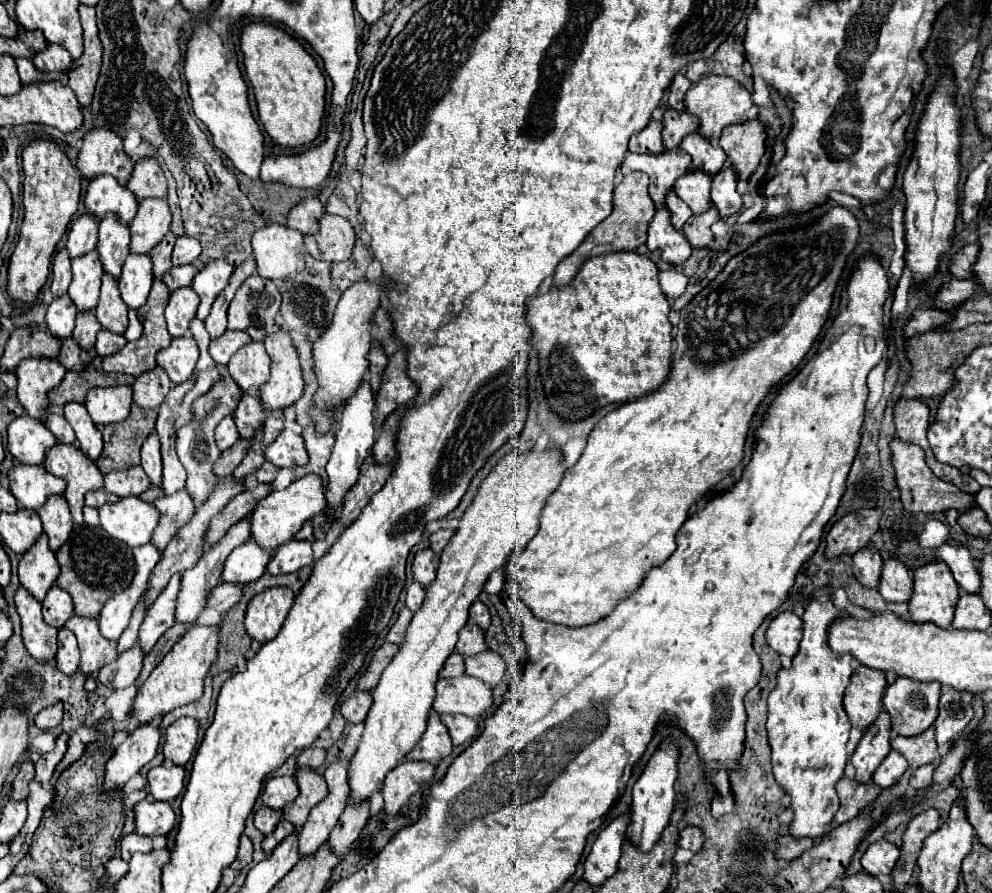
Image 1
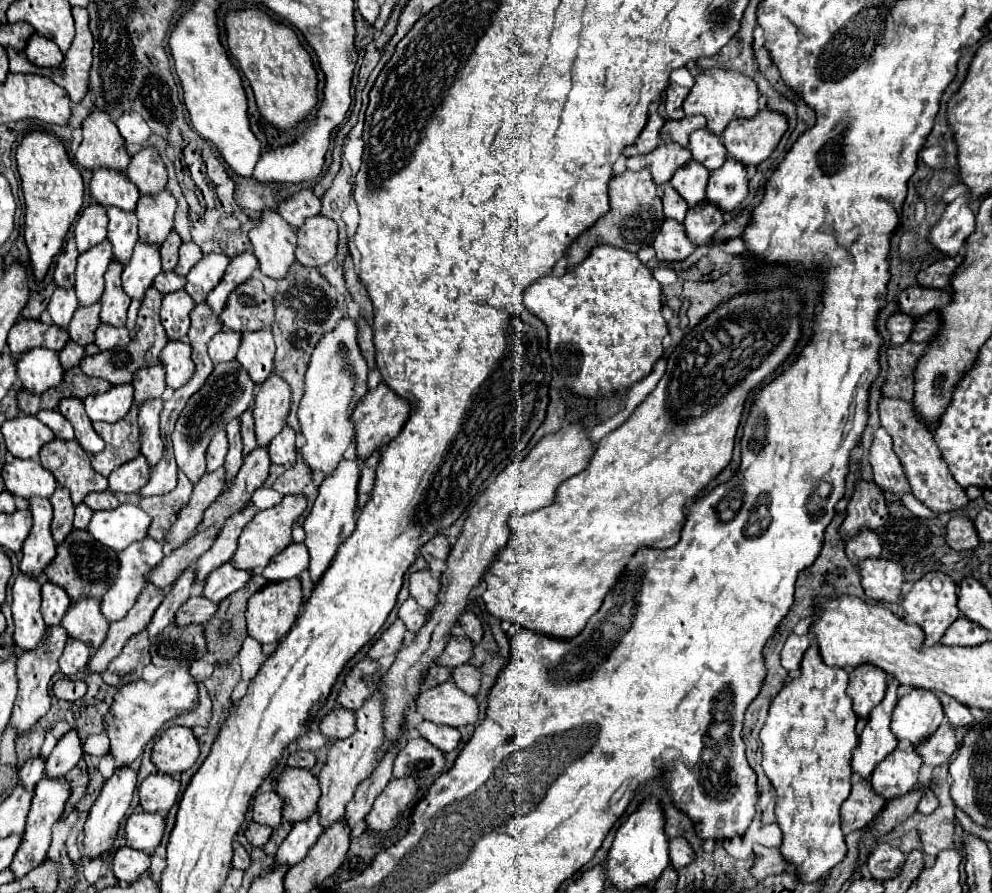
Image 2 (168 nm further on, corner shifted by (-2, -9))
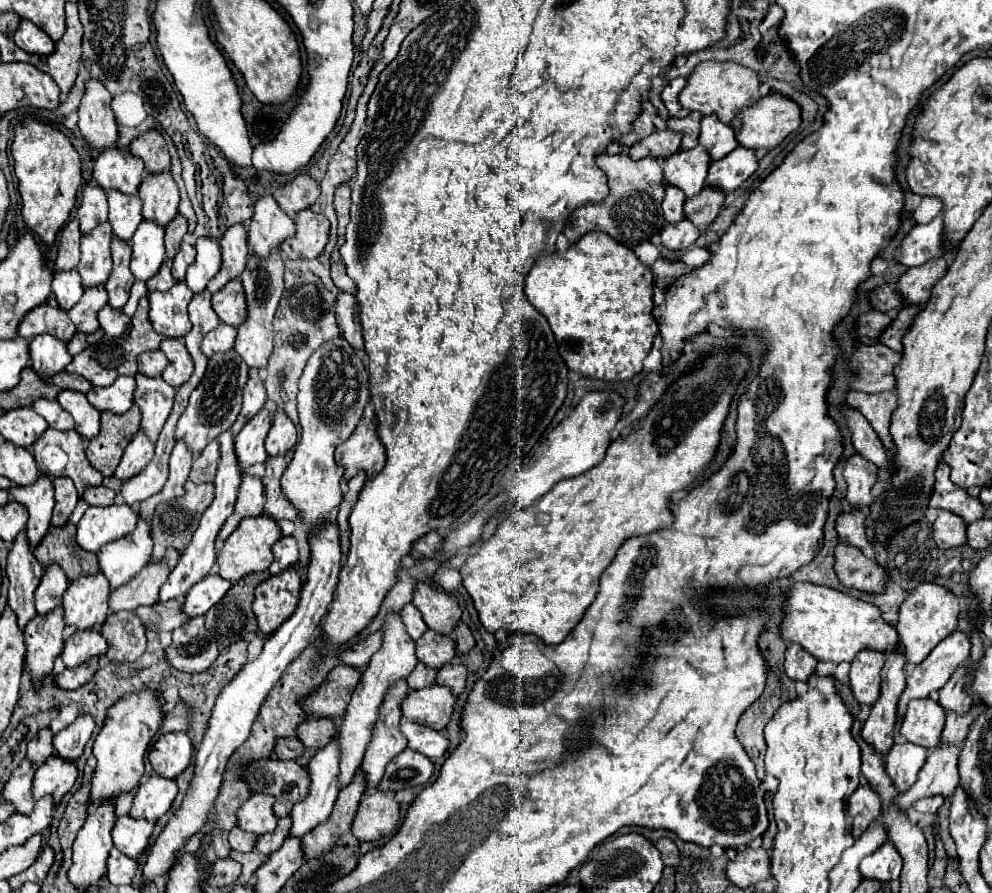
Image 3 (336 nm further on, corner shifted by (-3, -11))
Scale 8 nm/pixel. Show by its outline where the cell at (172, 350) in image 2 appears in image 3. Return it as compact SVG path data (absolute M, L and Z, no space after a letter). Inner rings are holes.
M164 339L160 349L170 361L166 371L162 373L162 379L168 385L172 385L174 389L178 389L182 383L186 383L190 379L190 373L194 371L192 357L180 339Z

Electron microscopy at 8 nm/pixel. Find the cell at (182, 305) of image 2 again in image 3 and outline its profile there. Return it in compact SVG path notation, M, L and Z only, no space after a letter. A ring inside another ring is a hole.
M176 283L174 289L160 293L152 291L150 297L150 321L154 329L164 337L186 337L192 329L188 319L188 303L192 301L194 293L186 287L186 283Z

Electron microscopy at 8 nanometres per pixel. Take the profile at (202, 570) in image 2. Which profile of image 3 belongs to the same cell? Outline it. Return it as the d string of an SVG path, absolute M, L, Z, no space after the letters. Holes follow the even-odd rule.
M244 477L240 491L238 491L238 499L236 499L236 507L234 513L226 519L226 523L222 525L216 543L222 545L226 541L226 537L236 531L236 527L240 525L240 521L244 517L258 517L264 511L264 487L260 477Z

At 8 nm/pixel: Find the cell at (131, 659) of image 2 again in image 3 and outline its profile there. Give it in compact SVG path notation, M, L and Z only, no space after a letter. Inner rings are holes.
M118 611L106 619L102 635L108 641L110 663L134 663L146 651L146 629L142 621L128 611Z

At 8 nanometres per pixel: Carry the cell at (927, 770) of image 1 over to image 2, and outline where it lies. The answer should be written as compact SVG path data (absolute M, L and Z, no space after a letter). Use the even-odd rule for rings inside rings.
M925 791L925 795L923 795L923 797L921 797L921 801L919 801L917 811L919 811L919 813L923 813L923 815L929 815L929 813L933 813L933 811L937 809L937 805L939 805L937 795L935 795L933 791Z

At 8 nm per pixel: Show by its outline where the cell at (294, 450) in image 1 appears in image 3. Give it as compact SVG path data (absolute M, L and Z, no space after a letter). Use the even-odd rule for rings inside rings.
M284 411L274 413L272 429L266 437L266 453L270 457L286 455L296 445L296 427Z

